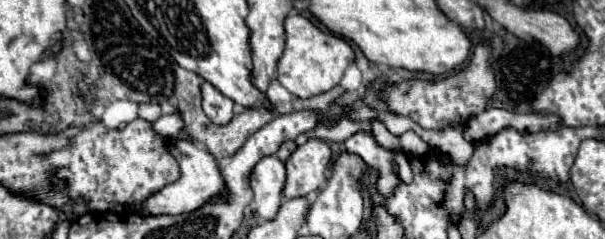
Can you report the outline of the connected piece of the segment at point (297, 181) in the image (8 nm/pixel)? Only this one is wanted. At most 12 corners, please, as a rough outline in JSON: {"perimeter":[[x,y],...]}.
{"perimeter":[[307,140],[287,158],[285,198],[325,184],[331,150]]}

